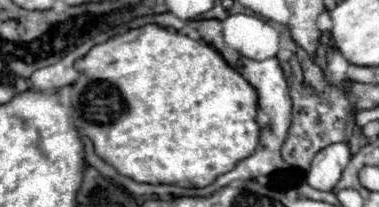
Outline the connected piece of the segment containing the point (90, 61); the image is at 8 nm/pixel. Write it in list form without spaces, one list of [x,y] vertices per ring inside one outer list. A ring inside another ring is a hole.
[[[146,24],[136,30],[128,30],[126,34],[114,36],[106,40],[104,44],[96,44],[82,60],[76,62],[76,70],[80,72],[80,78],[74,82],[74,94],[72,94],[72,106],[74,106],[74,118],[76,126],[86,132],[86,136],[94,142],[96,154],[106,160],[110,166],[114,166],[122,176],[128,176],[136,182],[146,184],[176,184],[184,188],[204,188],[212,184],[218,176],[230,172],[240,160],[254,154],[260,138],[260,126],[256,122],[256,110],[258,110],[258,92],[242,78],[238,70],[226,64],[226,60],[220,56],[220,52],[206,43],[203,39],[192,39],[173,28],[162,28],[158,24]]]

